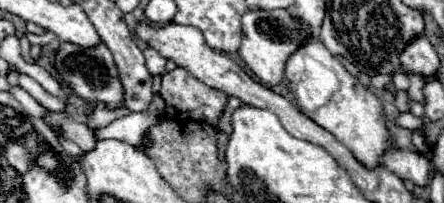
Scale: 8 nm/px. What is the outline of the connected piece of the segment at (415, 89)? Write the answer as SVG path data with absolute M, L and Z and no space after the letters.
M412 76L410 78L410 100L416 100L420 104L426 104L424 90L422 90L422 80L418 76Z

